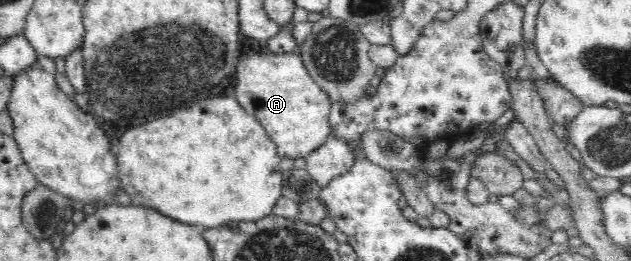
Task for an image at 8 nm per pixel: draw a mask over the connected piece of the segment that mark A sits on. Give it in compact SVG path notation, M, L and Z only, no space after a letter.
M262 50L259 53L240 55L236 62L237 101L248 115L252 115L264 127L281 158L306 158L331 137L329 115L333 101L307 74L300 54Z

